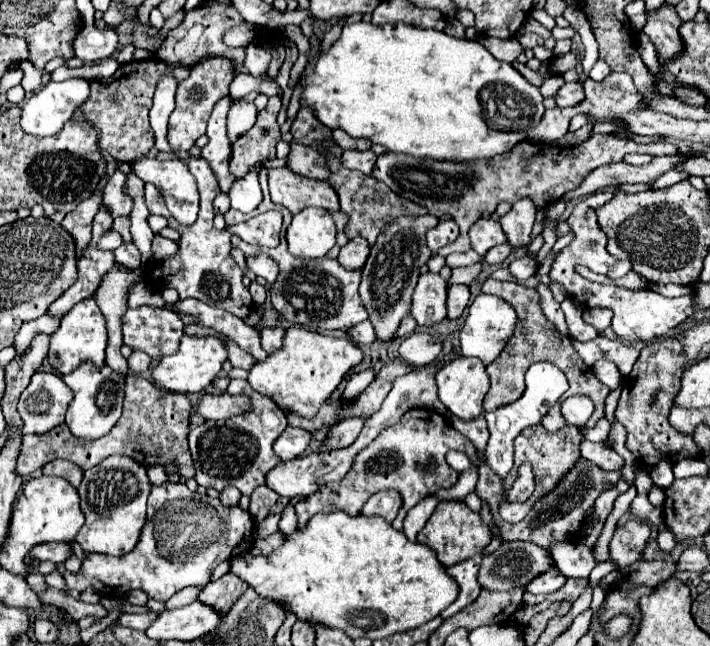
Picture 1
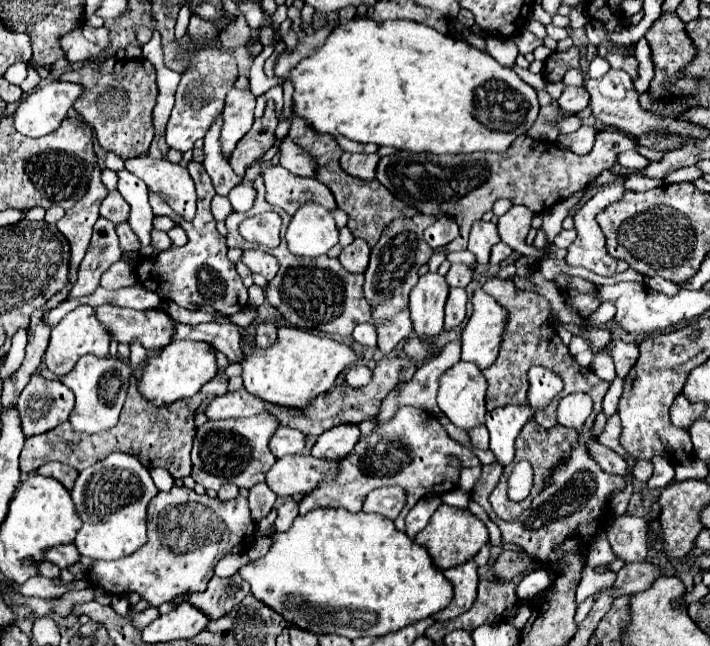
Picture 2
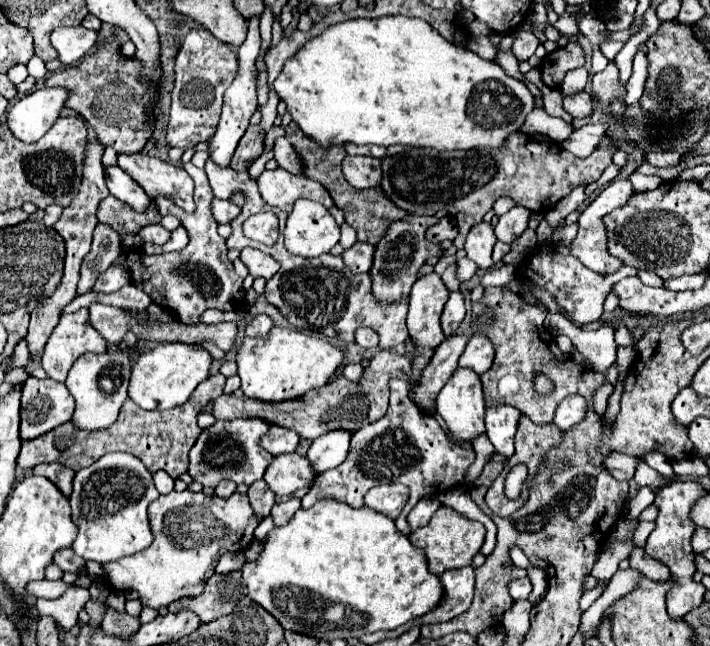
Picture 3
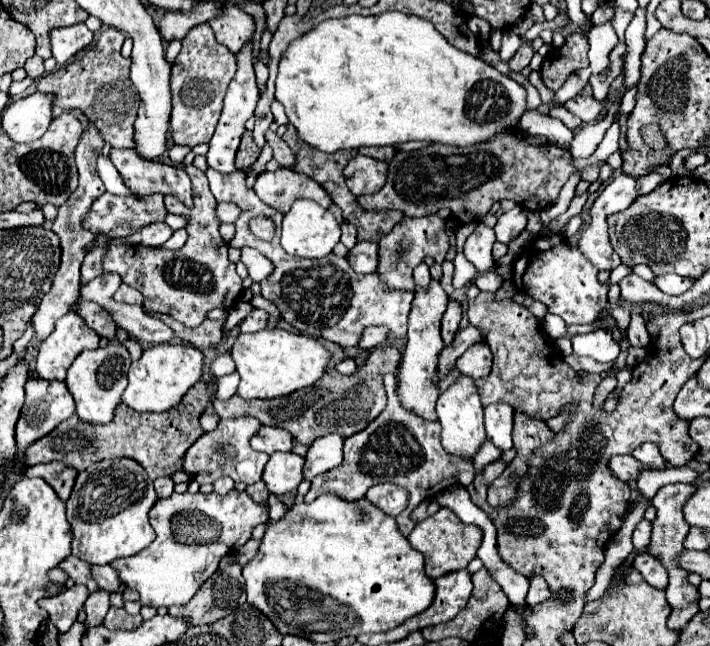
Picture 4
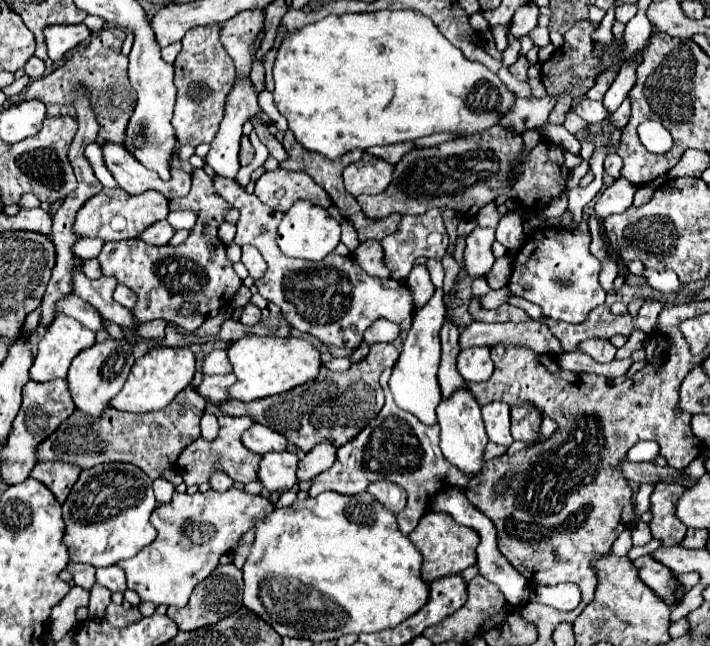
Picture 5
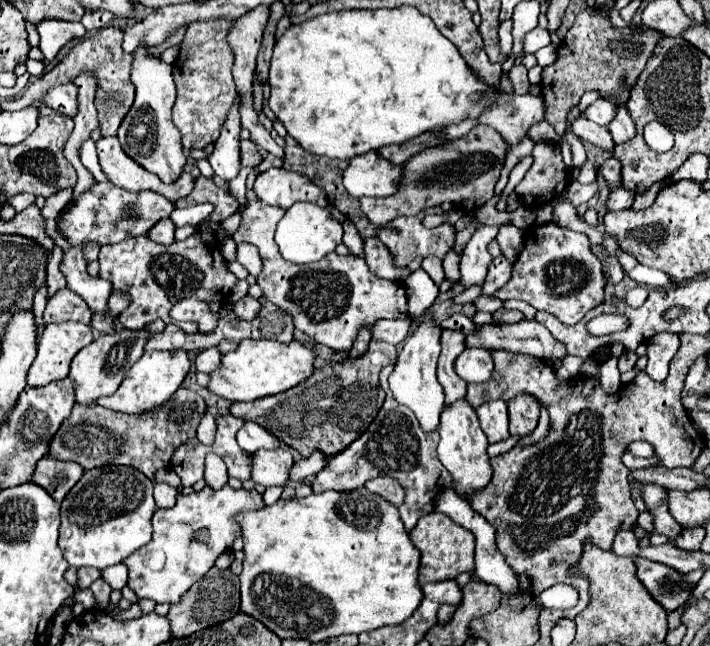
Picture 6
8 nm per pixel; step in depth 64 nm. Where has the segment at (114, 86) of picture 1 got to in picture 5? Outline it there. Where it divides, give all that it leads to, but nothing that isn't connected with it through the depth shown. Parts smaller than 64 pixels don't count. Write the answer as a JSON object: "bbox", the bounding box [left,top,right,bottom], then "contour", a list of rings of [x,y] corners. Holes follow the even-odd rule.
{"bbox":[14,26,136,144],"contour":[[[110,26],[104,28],[98,36],[92,36],[90,40],[89,44],[86,42],[80,50],[76,50],[74,56],[66,60],[58,70],[34,80],[28,86],[24,98],[16,100],[14,104],[28,98],[40,98],[44,104],[72,106],[76,100],[76,92],[84,88],[90,96],[90,108],[96,112],[100,124],[100,138],[112,140],[114,144],[124,144],[124,132],[136,106],[136,92],[128,82],[128,58],[120,52],[120,42],[124,42],[124,30],[120,26]]]}

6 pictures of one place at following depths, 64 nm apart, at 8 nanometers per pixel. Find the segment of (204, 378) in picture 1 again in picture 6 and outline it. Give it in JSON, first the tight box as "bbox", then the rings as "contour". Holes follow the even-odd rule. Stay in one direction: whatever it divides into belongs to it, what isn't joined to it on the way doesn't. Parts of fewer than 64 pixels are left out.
{"bbox":[98,350,190,414],"contour":[[[152,350],[152,352],[144,352],[144,356],[130,368],[130,372],[126,374],[124,382],[120,384],[120,388],[106,398],[100,398],[98,404],[116,410],[116,412],[124,412],[124,414],[142,414],[148,412],[164,402],[168,402],[172,398],[172,394],[182,386],[186,374],[190,372],[190,358],[186,350]]]}

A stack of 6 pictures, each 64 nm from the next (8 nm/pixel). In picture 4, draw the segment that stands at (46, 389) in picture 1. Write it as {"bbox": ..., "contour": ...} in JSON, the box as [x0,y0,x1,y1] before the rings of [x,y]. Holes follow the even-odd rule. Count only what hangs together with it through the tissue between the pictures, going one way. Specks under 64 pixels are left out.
{"bbox":[16,378,74,468],"contour":[[[28,378],[26,382],[26,400],[20,412],[20,420],[16,424],[16,442],[18,442],[18,454],[16,454],[16,466],[24,468],[22,464],[22,452],[28,444],[32,444],[34,440],[42,438],[44,434],[52,432],[62,420],[70,418],[74,414],[74,400],[72,394],[68,392],[64,382],[58,380],[32,380]]]}

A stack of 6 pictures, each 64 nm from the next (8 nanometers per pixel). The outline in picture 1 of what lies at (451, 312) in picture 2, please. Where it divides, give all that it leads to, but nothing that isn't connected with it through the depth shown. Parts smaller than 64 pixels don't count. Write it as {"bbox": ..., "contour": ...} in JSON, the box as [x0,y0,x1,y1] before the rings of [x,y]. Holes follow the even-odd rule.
{"bbox":[448,284,470,318],"contour":[[[452,284],[448,288],[448,318],[462,316],[466,304],[470,300],[470,288],[464,284]]]}

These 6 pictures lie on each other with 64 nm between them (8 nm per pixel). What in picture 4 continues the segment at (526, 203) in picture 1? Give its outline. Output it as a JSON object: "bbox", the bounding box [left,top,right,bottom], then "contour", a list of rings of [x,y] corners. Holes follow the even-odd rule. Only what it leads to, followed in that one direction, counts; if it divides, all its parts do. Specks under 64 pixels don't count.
{"bbox":[494,206,528,244],"contour":[[[518,206],[512,208],[512,210],[508,210],[508,212],[504,212],[498,218],[496,226],[494,226],[496,240],[498,242],[504,242],[504,244],[508,244],[510,240],[514,240],[526,228],[526,222],[528,222],[526,214],[528,214],[528,210],[518,208]]]}

